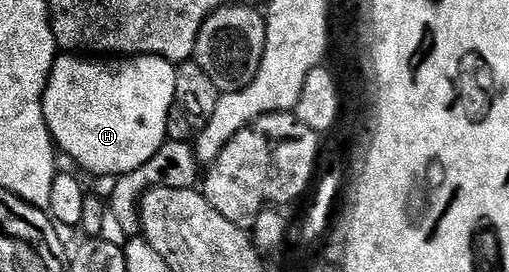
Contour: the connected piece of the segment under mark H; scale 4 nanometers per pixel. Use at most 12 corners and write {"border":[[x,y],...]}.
{"border":[[58,55],[51,138],[120,176],[168,141],[176,63]]}

